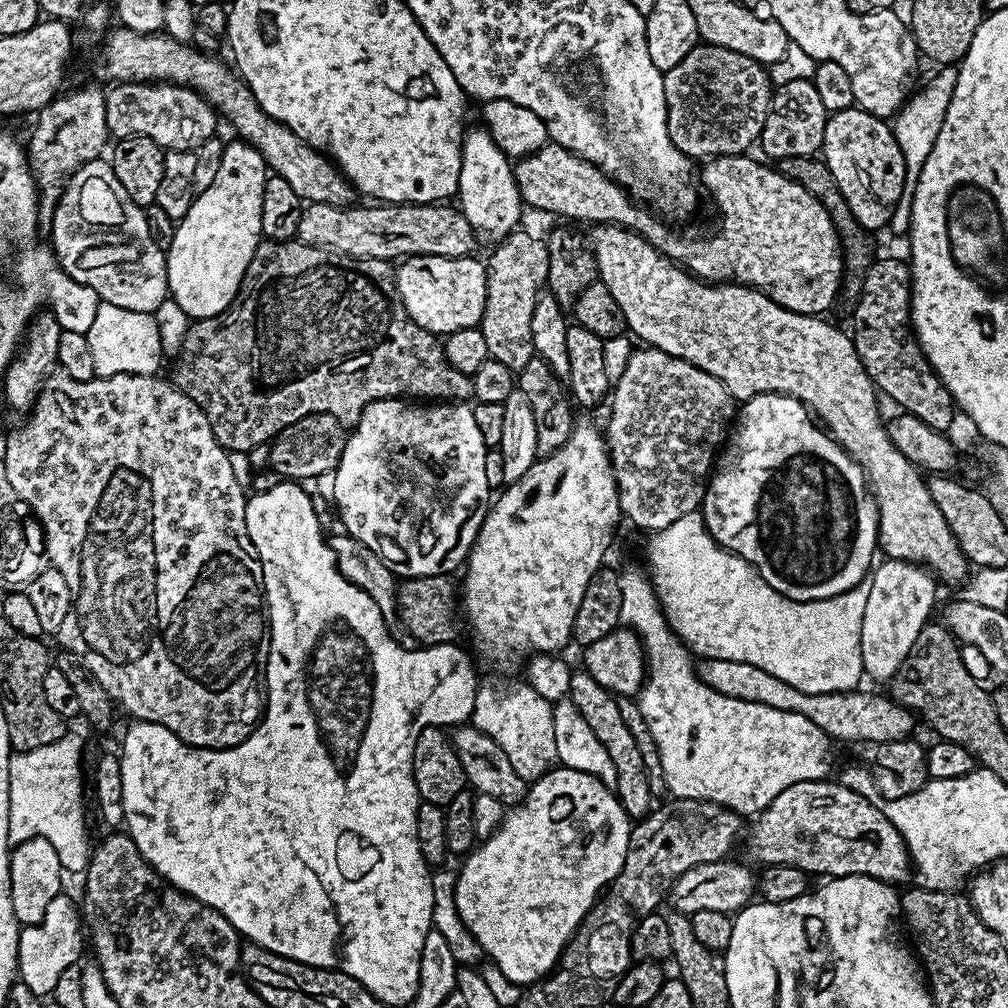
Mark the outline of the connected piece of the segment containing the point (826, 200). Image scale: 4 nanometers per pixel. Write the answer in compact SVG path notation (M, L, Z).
M816 156L786 158L779 161L778 170L786 178L798 182L798 186L806 186L806 190L810 190L810 194L814 194L814 198L822 202L822 206L826 208L826 214L830 214L834 222L836 232L840 236L840 246L844 257L844 279L840 281L840 294L836 297L834 308L835 311L840 311L844 318L851 317L853 310L858 306L858 298L862 294L864 276L874 263L872 240L868 237L871 236L869 229L862 227L854 218L854 214L850 214L850 206L846 206L846 198L842 198L842 190L838 190L838 182L834 182L834 174L830 174L823 159Z

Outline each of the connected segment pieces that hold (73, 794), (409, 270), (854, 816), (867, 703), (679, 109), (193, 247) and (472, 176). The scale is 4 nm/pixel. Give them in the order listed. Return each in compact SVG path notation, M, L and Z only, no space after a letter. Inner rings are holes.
M66 734L62 738L58 738L58 742L50 742L50 746L38 746L38 750L30 750L29 752L16 752L10 757L10 826L8 827L9 845L15 846L26 842L35 836L46 838L50 842L50 846L54 846L54 850L58 850L58 858L60 859L60 867L65 873L77 872L83 873L88 867L90 859L90 843L88 844L88 832L84 829L84 772L80 769L80 759L84 756L84 744L78 737L72 734Z
M410 256L399 261L394 272L396 295L408 311L408 319L433 334L475 328L486 310L488 269L485 261L466 256Z
M832 778L822 780L811 780L810 782L794 782L794 786L786 786L786 790L782 790L782 794L778 794L778 798L774 798L774 802L770 802L770 806L766 806L766 810L762 810L751 821L752 833L747 833L746 844L748 840L748 856L747 859L753 865L771 866L773 864L785 864L786 866L794 866L798 870L807 872L813 877L824 876L820 878L835 878L838 876L869 876L870 878L878 878L882 882L893 886L907 885L908 872L910 876L910 857L908 855L908 847L902 838L902 834L898 834L898 830L894 826L894 822L890 822L890 818L886 818L883 807L872 805L873 801L869 797L856 793L852 789L848 789L842 783L837 782Z
M702 658L695 665L699 680L718 693L738 698L740 701L758 702L778 710L802 714L803 717L810 718L833 741L870 742L872 746L879 746L886 741L909 739L913 733L911 731L914 722L916 723L915 715L908 708L904 708L887 695L884 697L864 692L865 690L808 695L749 663Z
M697 43L696 47L690 50L690 54L686 54L686 58L682 58L682 62L678 62L678 66L674 66L668 72L664 73L664 89L666 90L666 110L668 111L668 137L674 142L674 146L678 150L682 150L684 155L689 158L697 158L696 156L704 156L703 158L715 158L718 156L739 156L749 151L748 147L755 145L762 134L762 126L766 122L766 114L770 110L770 102L774 91L774 84L768 81L769 69L757 62L754 58L746 58L746 54L738 54L734 50L726 50L722 46L714 46L713 44Z
M225 143L214 182L195 193L190 210L177 223L172 244L166 249L170 297L192 320L220 316L229 308L264 234L262 190L270 169L259 150L235 143Z
M479 127L473 132L465 131L462 136L458 207L466 222L470 222L481 237L489 236L494 240L492 242L500 242L517 231L522 201L516 186L513 161L494 142L487 127Z

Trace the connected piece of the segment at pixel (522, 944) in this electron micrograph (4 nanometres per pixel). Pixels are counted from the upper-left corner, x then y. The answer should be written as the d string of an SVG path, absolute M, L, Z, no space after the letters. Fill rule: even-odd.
M563 766L553 767L544 776L531 781L530 787L524 793L524 799L505 815L503 824L491 836L481 839L472 851L463 857L464 865L458 868L455 897L457 912L464 923L464 930L473 936L481 947L483 955L491 963L496 964L510 982L519 986L531 986L543 980L560 963L564 947L571 942L580 925L584 923L586 914L595 906L598 897L622 870L633 827L633 821L626 814L620 799L616 797L615 791L609 785L603 784L590 774L582 774L582 770L570 770Z

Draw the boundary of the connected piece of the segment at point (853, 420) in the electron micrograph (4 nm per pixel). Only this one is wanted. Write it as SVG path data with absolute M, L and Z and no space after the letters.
M598 224L591 229L591 232L590 247L596 254L596 265L600 271L599 283L604 284L606 290L610 290L614 302L618 302L618 306L622 306L622 314L624 315L627 331L637 341L640 339L640 342L643 342L645 345L662 350L674 358L682 358L686 362L706 370L706 374L718 378L718 382L722 382L722 386L726 386L726 390L732 395L732 399L737 402L754 398L760 392L777 392L783 396L793 396L795 400L801 400L809 413L814 414L815 419L823 425L828 435L833 440L837 440L842 446L842 450L846 450L846 454L850 454L850 458L854 458L854 462L858 462L858 466L863 470L865 481L868 487L872 489L872 496L876 500L876 509L878 510L879 551L881 553L885 552L883 555L890 560L910 560L914 564L927 566L941 581L960 580L964 575L965 577L969 575L969 561L964 559L964 551L960 549L954 534L950 530L950 526L946 526L946 518L942 518L942 510L938 510L938 506L934 506L934 498L930 498L928 484L922 475L921 469L910 463L902 454L902 450L898 450L898 446L894 446L894 442L890 442L885 417L880 417L880 408L876 405L878 389L872 383L870 377L868 377L867 372L865 372L851 335L845 329L843 332L842 329L835 328L832 324L827 324L824 318L820 316L803 316L797 312L786 310L782 306L778 306L778 302L771 300L759 288L750 288L739 282L705 282L697 280L690 272L673 263L668 257L661 256L657 248L650 246L637 232L631 232L629 228L621 228L618 224Z

